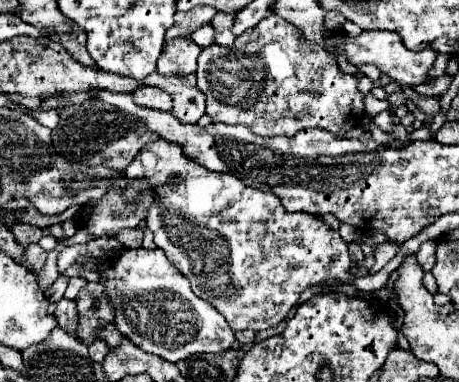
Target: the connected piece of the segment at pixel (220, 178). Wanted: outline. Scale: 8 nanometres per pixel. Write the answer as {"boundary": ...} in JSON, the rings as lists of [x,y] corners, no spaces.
{"boundary":[[[158,139],[152,141],[150,145],[146,145],[144,149],[140,149],[140,153],[136,155],[136,159],[132,159],[132,163],[126,167],[126,177],[148,177],[152,185],[156,185],[156,195],[160,201],[156,201],[150,209],[148,209],[148,217],[146,217],[146,225],[148,229],[152,229],[154,233],[154,243],[166,253],[166,257],[176,265],[176,269],[188,277],[188,281],[192,283],[192,291],[206,299],[210,305],[214,305],[228,321],[230,329],[234,329],[234,333],[244,331],[244,329],[252,329],[252,331],[262,331],[262,329],[272,329],[276,327],[280,321],[284,321],[284,317],[288,315],[288,311],[296,305],[296,301],[300,299],[300,293],[312,285],[320,285],[326,281],[340,281],[340,283],[352,283],[356,279],[356,275],[352,275],[350,267],[352,261],[348,257],[348,245],[346,241],[340,237],[338,231],[334,231],[332,227],[328,227],[322,217],[314,217],[312,213],[286,213],[286,209],[282,209],[282,201],[278,201],[278,197],[274,197],[274,193],[264,193],[258,189],[252,189],[248,185],[244,185],[242,181],[238,181],[238,177],[230,175],[230,173],[214,173],[208,171],[206,167],[186,159],[182,155],[182,149],[170,141]]]}

